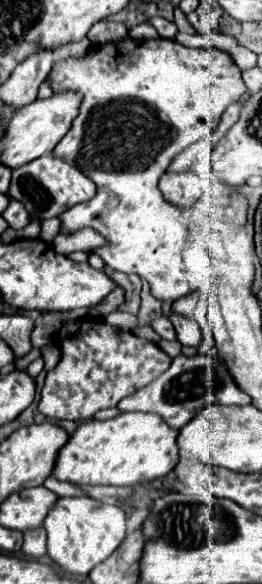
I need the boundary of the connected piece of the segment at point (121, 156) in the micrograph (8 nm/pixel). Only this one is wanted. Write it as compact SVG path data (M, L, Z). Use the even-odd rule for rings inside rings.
M128 38L98 46L88 58L56 62L50 78L54 92L72 88L84 94L78 118L52 154L78 166L76 150L80 150L78 156L84 160L84 166L78 168L84 168L82 172L98 188L92 200L76 204L60 216L62 232L74 232L86 226L98 230L108 244L94 252L114 270L146 278L152 296L160 302L176 302L192 294L194 288L182 262L186 218L182 218L180 208L162 198L156 186L170 160L202 138L204 124L218 122L222 112L246 92L238 66L230 56L214 48L186 48L166 38ZM218 72L232 72L232 96L224 84L230 74ZM108 194L118 198L116 208L104 206Z

